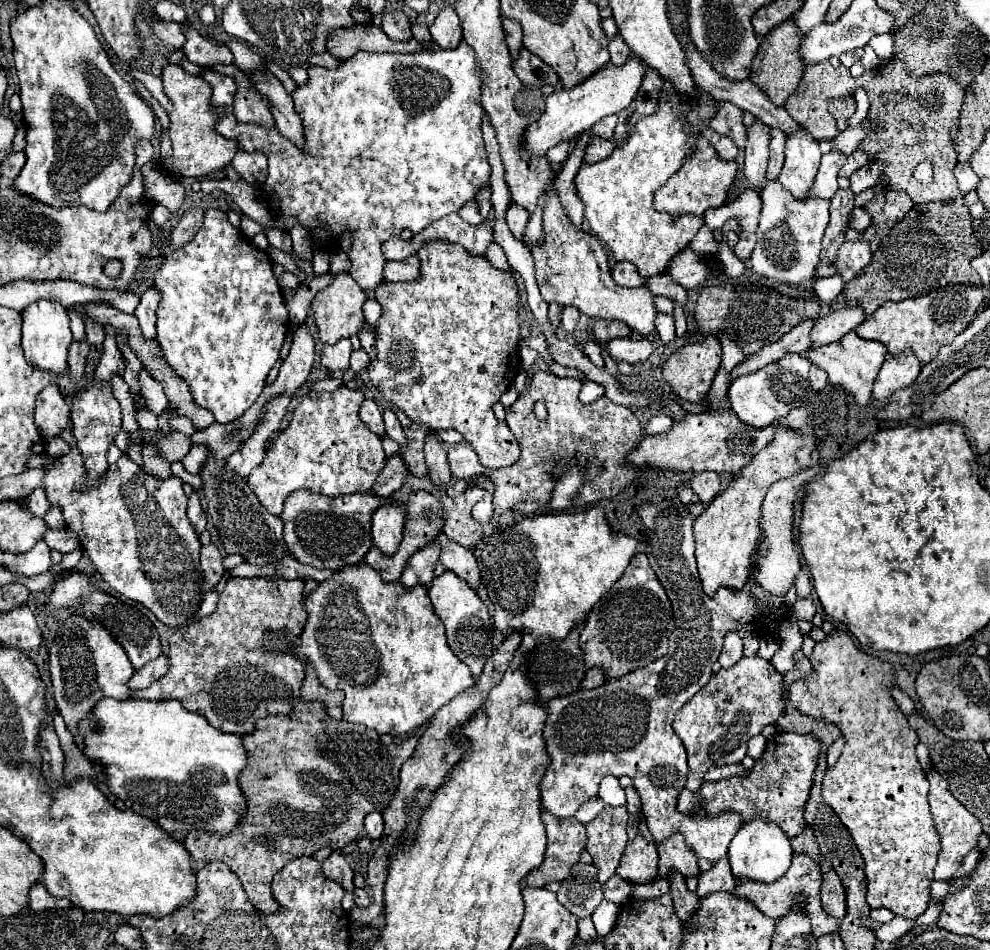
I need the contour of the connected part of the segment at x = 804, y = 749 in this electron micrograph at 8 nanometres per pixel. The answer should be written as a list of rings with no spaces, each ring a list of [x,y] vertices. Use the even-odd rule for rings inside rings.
[[[776,732],[768,738],[764,754],[754,762],[754,768],[746,776],[732,776],[716,782],[704,782],[700,794],[688,792],[686,788],[678,794],[678,812],[690,812],[694,806],[702,804],[704,816],[720,814],[722,810],[736,810],[750,820],[750,816],[764,816],[776,822],[788,838],[794,838],[804,830],[804,804],[814,780],[816,756],[820,752],[820,742],[814,736],[800,736],[788,732]]]

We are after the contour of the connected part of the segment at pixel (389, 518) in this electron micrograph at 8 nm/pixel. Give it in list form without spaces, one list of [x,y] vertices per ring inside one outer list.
[[[400,504],[380,506],[372,516],[372,538],[374,546],[386,556],[394,556],[402,540],[404,530],[404,512]]]

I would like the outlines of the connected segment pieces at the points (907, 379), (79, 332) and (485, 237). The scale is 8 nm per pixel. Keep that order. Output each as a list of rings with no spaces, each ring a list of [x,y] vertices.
[[[906,348],[902,354],[898,354],[890,360],[884,360],[884,364],[876,376],[872,396],[876,400],[888,400],[888,396],[892,396],[894,390],[908,388],[908,384],[912,384],[916,380],[920,370],[922,370],[920,360],[916,360],[914,352],[910,348]]]
[[[68,306],[66,310],[68,310],[68,316],[70,316],[70,328],[72,328],[74,338],[76,338],[76,340],[84,340],[86,334],[84,334],[84,322],[82,322],[82,318],[78,316],[78,312],[70,310],[70,306]]]
[[[494,208],[488,216],[488,220],[480,226],[470,226],[468,222],[464,222],[462,218],[456,216],[456,244],[462,244],[466,248],[466,252],[474,254],[474,256],[484,256],[486,248],[492,242],[492,232],[494,232],[494,222],[496,222],[496,214]]]

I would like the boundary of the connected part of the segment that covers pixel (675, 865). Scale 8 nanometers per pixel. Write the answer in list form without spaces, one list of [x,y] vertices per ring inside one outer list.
[[[676,832],[676,834],[672,834],[670,838],[666,838],[664,842],[660,842],[660,844],[658,844],[658,852],[660,852],[660,862],[658,862],[658,874],[656,874],[656,878],[666,876],[670,870],[680,872],[684,878],[692,878],[692,876],[696,878],[696,876],[700,874],[700,868],[698,868],[698,858],[696,858],[694,850],[686,844],[684,834]]]

